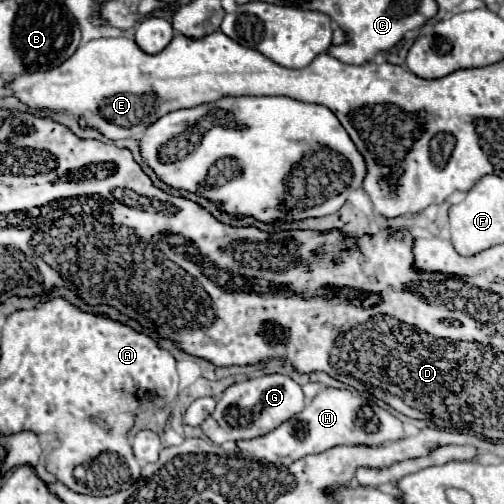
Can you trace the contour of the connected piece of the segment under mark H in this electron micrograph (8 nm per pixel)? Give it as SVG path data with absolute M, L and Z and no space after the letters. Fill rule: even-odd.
M326 388L300 414L286 420L272 432L252 438L252 440L240 440L236 444L242 452L248 452L252 458L274 464L278 460L298 460L308 454L320 454L340 444L378 446L384 442L400 440L400 438L404 438L402 422L396 416L392 416L388 410L374 404L366 394L360 394L348 388L344 390Z

